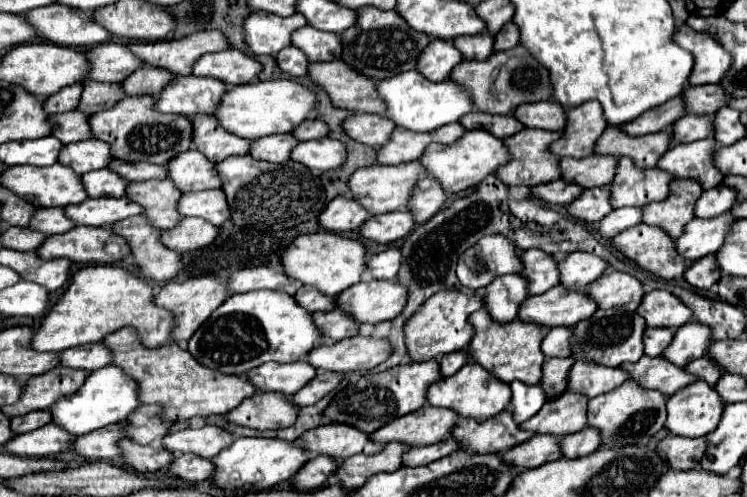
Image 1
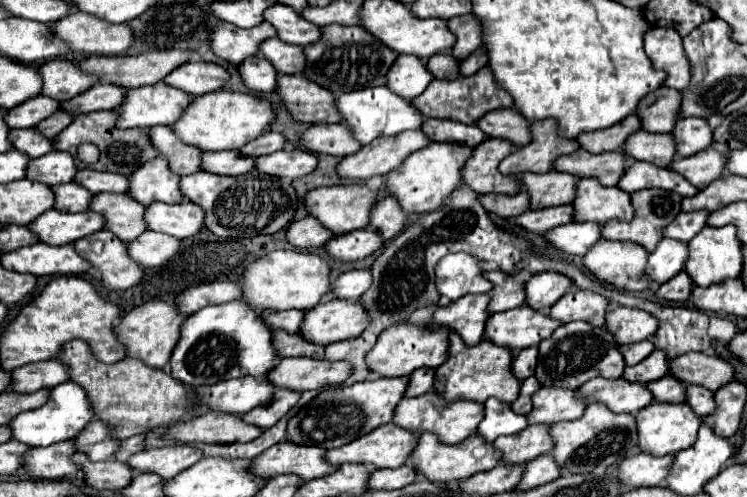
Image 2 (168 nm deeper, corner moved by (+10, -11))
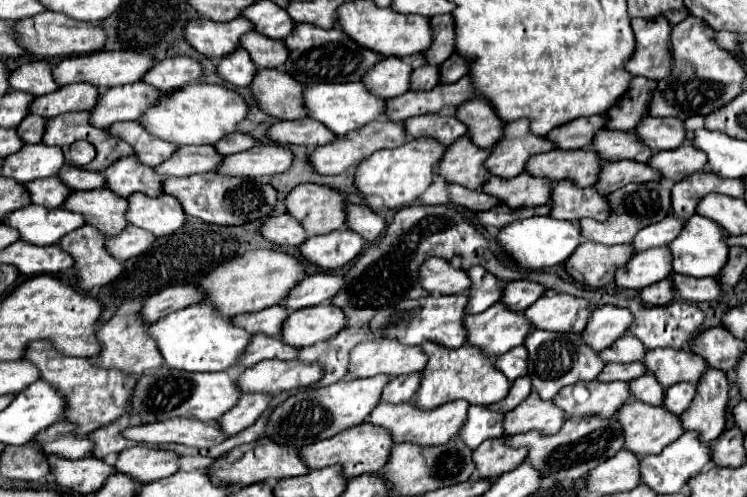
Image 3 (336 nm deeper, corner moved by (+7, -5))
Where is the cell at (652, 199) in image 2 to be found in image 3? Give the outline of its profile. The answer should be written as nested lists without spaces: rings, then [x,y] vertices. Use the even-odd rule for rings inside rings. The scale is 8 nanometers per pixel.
[[[644,182],[644,184],[628,184],[612,194],[608,194],[610,216],[604,222],[596,222],[592,218],[580,220],[580,232],[586,240],[600,242],[606,246],[628,244],[644,226],[650,226],[670,214],[670,184],[666,182]]]

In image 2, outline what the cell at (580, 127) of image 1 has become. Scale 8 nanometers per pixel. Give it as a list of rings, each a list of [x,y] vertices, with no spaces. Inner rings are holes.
[[[537,120],[531,124],[533,130],[533,142],[523,146],[517,152],[511,152],[501,164],[499,170],[503,174],[525,174],[525,172],[551,172],[553,162],[559,156],[573,154],[579,150],[579,142],[571,138],[559,136],[557,120]]]

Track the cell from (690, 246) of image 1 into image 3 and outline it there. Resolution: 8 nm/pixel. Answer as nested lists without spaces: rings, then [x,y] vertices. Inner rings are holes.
[[[666,246],[634,254],[626,266],[616,270],[614,286],[624,290],[642,290],[644,286],[664,280],[672,272],[670,262],[672,258]]]

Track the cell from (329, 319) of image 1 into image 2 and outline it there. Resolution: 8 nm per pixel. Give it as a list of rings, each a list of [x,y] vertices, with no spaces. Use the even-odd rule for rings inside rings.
[[[275,330],[273,332],[273,340],[275,340],[275,348],[277,348],[281,358],[285,358],[285,356],[325,358],[325,346],[313,344],[313,342],[305,340],[301,334],[289,334],[289,332]]]

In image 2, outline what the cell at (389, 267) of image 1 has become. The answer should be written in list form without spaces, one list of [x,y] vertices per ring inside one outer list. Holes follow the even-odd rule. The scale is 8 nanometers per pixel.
[[[349,270],[343,272],[335,282],[333,282],[333,298],[345,298],[345,300],[359,300],[359,296],[369,290],[371,282],[371,272],[369,270]]]

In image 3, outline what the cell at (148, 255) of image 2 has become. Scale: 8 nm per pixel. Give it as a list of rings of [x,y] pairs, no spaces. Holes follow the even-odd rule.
[[[128,224],[118,236],[106,238],[106,250],[108,254],[114,254],[116,260],[128,260],[134,256],[140,256],[154,244],[154,236],[146,230],[140,230],[132,224]]]

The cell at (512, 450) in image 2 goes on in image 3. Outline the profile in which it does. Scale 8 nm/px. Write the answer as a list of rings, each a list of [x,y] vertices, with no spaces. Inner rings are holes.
[[[506,436],[496,438],[496,440],[486,440],[472,452],[472,462],[476,464],[474,476],[494,480],[524,462],[526,450],[524,448],[508,448],[504,444],[504,438]]]

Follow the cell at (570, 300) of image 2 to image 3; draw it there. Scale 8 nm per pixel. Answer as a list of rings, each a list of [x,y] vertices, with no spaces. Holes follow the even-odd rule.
[[[550,294],[538,298],[524,310],[534,330],[582,332],[590,318],[590,304],[568,294]]]

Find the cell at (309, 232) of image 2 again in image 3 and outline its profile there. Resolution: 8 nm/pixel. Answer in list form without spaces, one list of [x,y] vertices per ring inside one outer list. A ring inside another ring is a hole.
[[[280,214],[272,218],[264,218],[260,226],[260,234],[278,246],[300,246],[308,234],[290,214]]]

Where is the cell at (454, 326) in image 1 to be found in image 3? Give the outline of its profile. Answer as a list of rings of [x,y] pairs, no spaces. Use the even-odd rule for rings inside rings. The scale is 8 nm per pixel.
[[[378,338],[358,344],[350,354],[348,374],[368,378],[376,374],[402,376],[420,372],[426,366],[426,354],[420,346],[404,346],[398,340]]]

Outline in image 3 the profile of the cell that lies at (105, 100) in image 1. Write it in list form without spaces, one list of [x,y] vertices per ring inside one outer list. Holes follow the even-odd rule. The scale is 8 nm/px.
[[[30,114],[28,118],[24,118],[24,122],[20,122],[20,126],[16,128],[16,132],[20,134],[22,142],[26,142],[26,144],[38,144],[38,142],[42,142],[44,124],[46,124],[44,118],[38,118],[38,116]]]

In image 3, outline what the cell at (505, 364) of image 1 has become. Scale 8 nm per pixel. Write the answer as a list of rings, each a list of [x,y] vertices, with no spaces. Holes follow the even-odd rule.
[[[424,342],[420,348],[428,356],[426,366],[420,372],[420,386],[412,398],[412,404],[416,404],[420,410],[432,410],[452,400],[466,400],[468,404],[488,406],[500,402],[510,390],[508,378],[504,378],[504,374],[494,368],[494,358],[486,358],[478,348],[464,344],[458,350],[450,350],[432,342]]]

